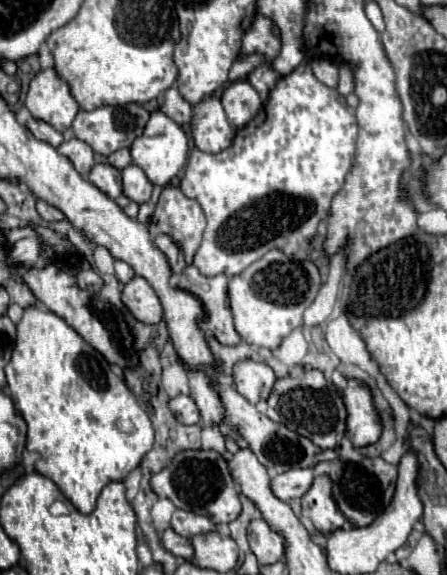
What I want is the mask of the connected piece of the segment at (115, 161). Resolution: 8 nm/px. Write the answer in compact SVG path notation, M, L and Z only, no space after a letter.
M118 149L118 151L114 151L112 155L108 155L108 163L112 167L116 167L116 169L126 169L132 163L130 149Z

